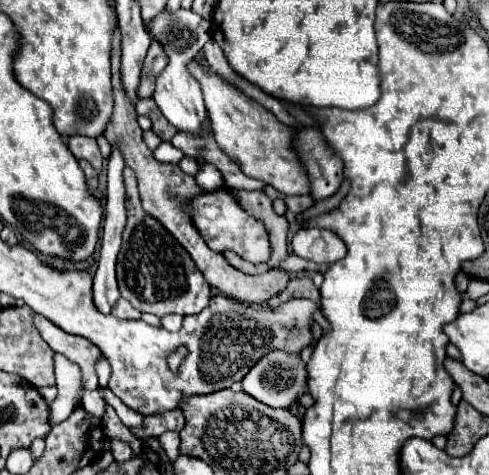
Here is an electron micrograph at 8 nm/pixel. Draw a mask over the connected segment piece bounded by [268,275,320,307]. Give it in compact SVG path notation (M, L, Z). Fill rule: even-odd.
M302 275L302 277L292 277L290 283L288 283L288 289L286 289L284 293L272 297L272 299L268 301L268 305L270 305L270 307L278 307L280 303L286 303L292 299L292 297L306 297L306 299L319 302L320 291L314 283L312 283L310 277L306 277L306 275Z

